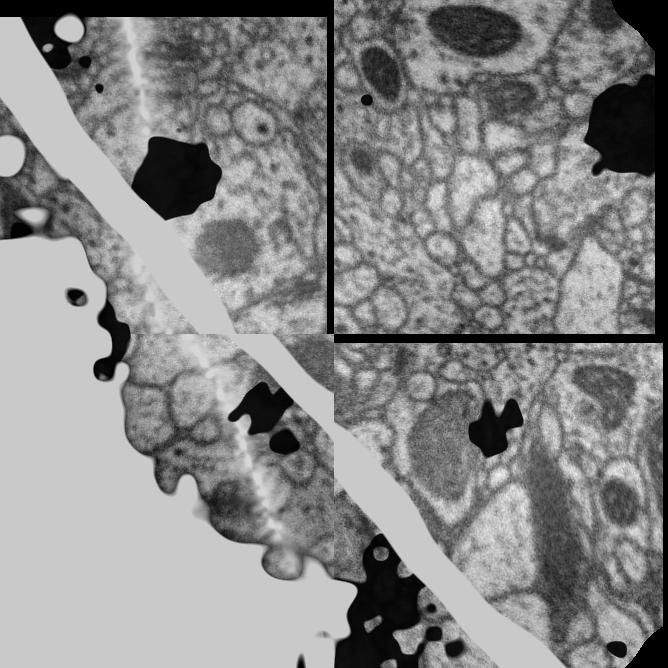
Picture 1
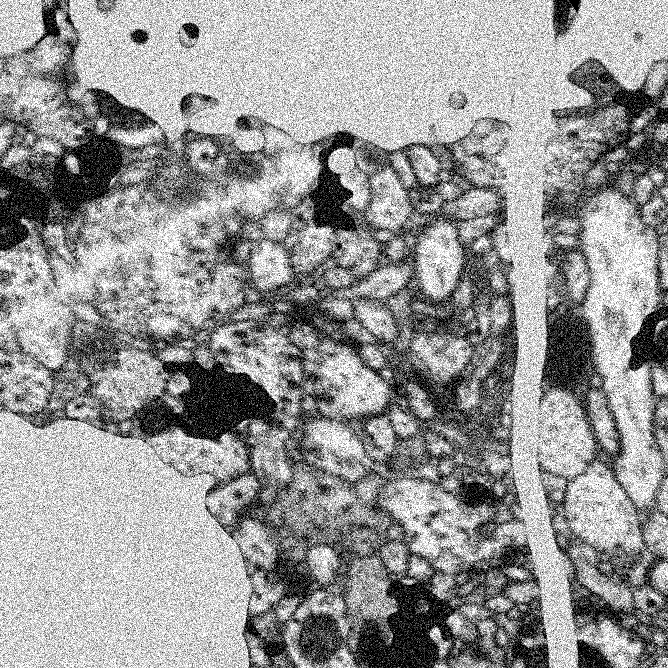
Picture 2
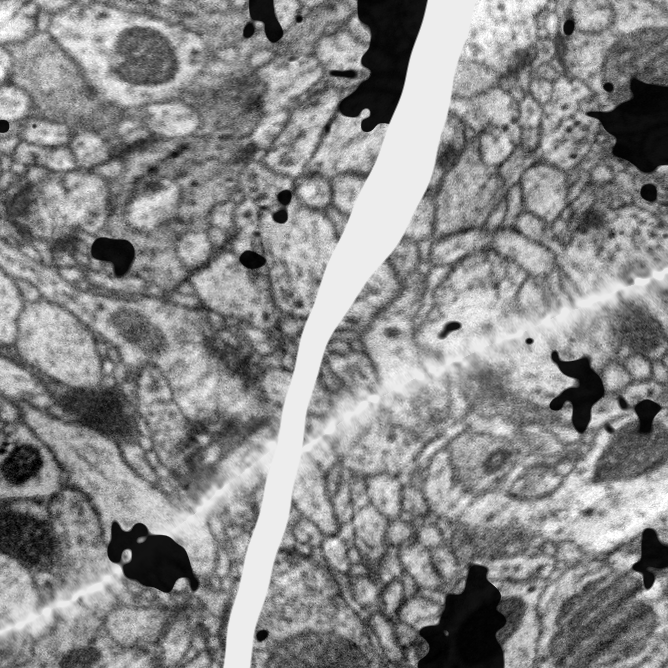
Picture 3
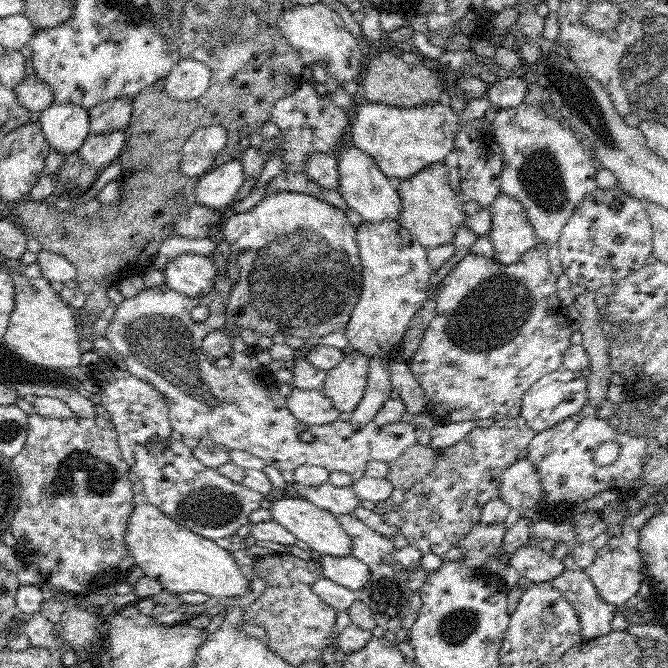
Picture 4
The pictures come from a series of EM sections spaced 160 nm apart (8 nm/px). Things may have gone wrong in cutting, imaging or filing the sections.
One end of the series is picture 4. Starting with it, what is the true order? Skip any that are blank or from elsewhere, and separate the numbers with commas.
4, 1, 3, 2

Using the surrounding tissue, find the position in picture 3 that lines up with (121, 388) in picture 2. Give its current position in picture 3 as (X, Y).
(487, 176)

